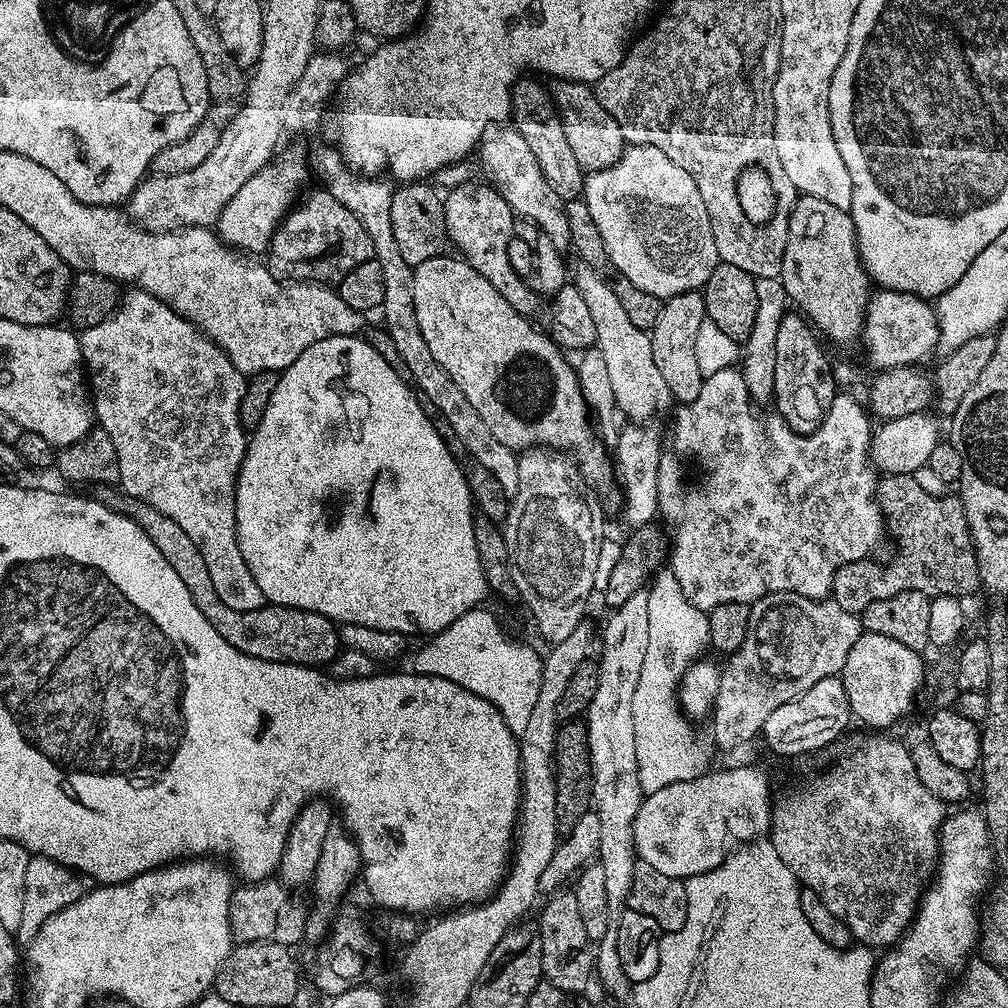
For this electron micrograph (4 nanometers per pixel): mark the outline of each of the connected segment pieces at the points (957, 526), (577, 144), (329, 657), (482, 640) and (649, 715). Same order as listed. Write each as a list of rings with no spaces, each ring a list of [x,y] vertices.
[[[888,474],[879,481],[878,499],[887,531],[896,539],[896,561],[883,568],[872,558],[855,560],[836,571],[832,592],[837,597],[852,596],[851,611],[862,613],[870,602],[910,590],[918,590],[930,597],[968,598],[972,591],[980,588],[976,547],[959,495],[926,494],[915,475]]]
[[[556,80],[550,88],[552,101],[559,112],[566,139],[578,160],[578,166],[585,173],[598,172],[614,166],[624,153],[626,141],[622,134],[622,126],[610,118],[606,106],[598,102],[595,91],[587,84],[576,80]]]
[[[116,486],[97,487],[94,498],[99,504],[104,504],[107,508],[113,508],[114,511],[129,516],[148,535],[150,542],[154,542],[154,546],[158,546],[158,550],[162,550],[162,558],[166,558],[166,562],[170,562],[170,567],[174,569],[174,574],[178,574],[178,578],[182,578],[186,590],[190,590],[190,598],[194,598],[194,606],[198,606],[198,610],[202,610],[202,618],[206,618],[206,622],[210,622],[210,626],[214,626],[214,630],[218,630],[218,634],[222,634],[222,638],[226,638],[226,642],[230,642],[230,646],[234,646],[234,650],[242,650],[242,654],[250,654],[254,658],[262,658],[270,662],[307,664],[309,666],[331,665],[340,655],[342,641],[337,625],[333,621],[327,620],[322,614],[314,614],[310,610],[287,608],[281,604],[268,604],[258,610],[230,610],[230,606],[226,606],[226,602],[222,602],[222,598],[218,598],[218,590],[214,590],[214,581],[210,578],[206,558],[202,558],[202,554],[198,550],[198,546],[194,546],[190,534],[186,534],[186,530],[182,530],[182,526],[178,526],[178,522],[174,522],[174,518],[166,518],[166,514],[154,510],[154,506],[136,500],[132,496],[125,496],[123,491]]]
[[[487,607],[471,608],[466,614],[462,614],[446,630],[435,633],[433,644],[428,644],[410,664],[411,671],[421,676],[441,676],[466,690],[470,690],[479,696],[490,698],[492,704],[502,714],[506,726],[511,732],[519,733],[526,730],[526,721],[534,711],[538,702],[538,690],[542,678],[542,666],[544,665],[541,653],[536,653],[528,644],[519,644],[511,640],[504,633],[500,620],[492,612],[487,612]]]
[[[660,570],[651,577],[650,587],[647,589],[648,601],[650,602],[650,643],[646,649],[646,662],[642,662],[642,674],[638,678],[638,686],[634,690],[634,754],[638,754],[638,782],[642,786],[645,794],[654,790],[662,790],[662,786],[670,786],[674,782],[686,782],[694,780],[709,771],[708,763],[712,760],[713,749],[703,744],[702,741],[696,740],[696,732],[691,728],[689,717],[685,716],[678,703],[678,689],[680,680],[684,676],[684,671],[688,669],[688,665],[695,664],[701,659],[703,648],[709,647],[708,643],[708,613],[704,612],[698,606],[694,606],[682,594],[682,586],[678,586],[678,578],[674,578],[674,574],[670,570]]]

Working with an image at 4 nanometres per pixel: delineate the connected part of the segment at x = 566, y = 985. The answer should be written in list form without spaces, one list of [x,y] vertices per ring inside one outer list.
[[[560,890],[545,900],[548,901],[545,902],[544,909],[540,912],[540,920],[538,919],[540,941],[542,942],[543,979],[565,994],[587,993],[588,983],[594,980],[594,948],[582,923],[576,893],[572,890],[568,890],[568,892]]]

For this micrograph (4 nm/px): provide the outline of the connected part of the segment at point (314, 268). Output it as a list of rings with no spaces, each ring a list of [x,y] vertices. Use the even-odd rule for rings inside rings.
[[[327,190],[314,193],[312,201],[305,208],[299,208],[271,233],[266,248],[266,267],[275,280],[336,286],[354,266],[362,266],[362,262],[373,259],[374,242],[370,242],[366,226]]]

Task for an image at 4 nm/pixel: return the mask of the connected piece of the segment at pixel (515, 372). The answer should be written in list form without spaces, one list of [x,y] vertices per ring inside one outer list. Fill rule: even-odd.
[[[441,254],[412,269],[414,278],[414,314],[418,314],[418,330],[434,354],[434,362],[450,374],[450,378],[466,394],[466,402],[478,410],[486,430],[521,454],[530,448],[568,449],[580,468],[584,479],[596,490],[604,490],[604,481],[613,483],[614,464],[602,449],[596,445],[593,421],[577,376],[577,369],[568,360],[560,345],[551,335],[543,336],[527,316],[521,316],[490,286],[474,266],[470,266],[459,255]]]

